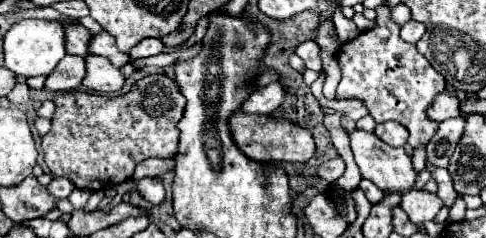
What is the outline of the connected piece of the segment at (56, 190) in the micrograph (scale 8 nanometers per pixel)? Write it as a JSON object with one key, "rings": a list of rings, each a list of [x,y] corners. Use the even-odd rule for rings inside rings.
{"rings":[[[56,178],[52,180],[46,190],[54,196],[54,198],[66,198],[72,190],[74,190],[74,184],[68,180],[68,178]]]}

